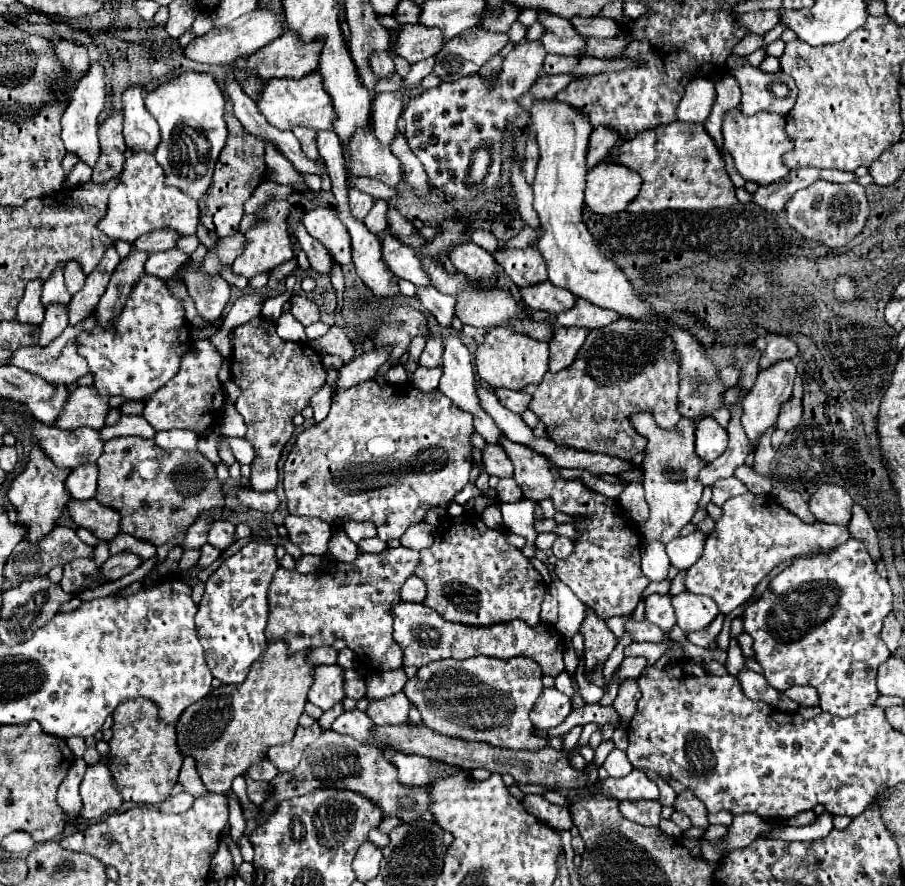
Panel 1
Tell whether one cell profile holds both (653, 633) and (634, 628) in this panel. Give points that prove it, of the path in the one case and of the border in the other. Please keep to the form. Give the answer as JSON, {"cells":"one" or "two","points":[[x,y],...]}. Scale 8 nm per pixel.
{"cells":"one","points":[[643,633]]}

